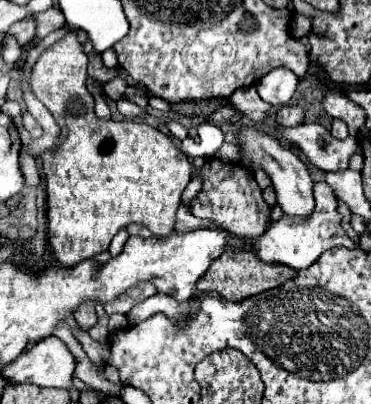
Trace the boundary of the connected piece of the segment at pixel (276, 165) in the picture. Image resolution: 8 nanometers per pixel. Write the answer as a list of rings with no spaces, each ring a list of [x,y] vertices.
[[[242,127],[238,131],[238,137],[240,137],[240,145],[244,149],[244,155],[242,155],[242,163],[244,165],[250,165],[252,169],[256,167],[262,167],[270,179],[272,179],[272,185],[276,189],[276,197],[278,197],[278,205],[282,207],[282,211],[286,215],[292,215],[292,217],[308,217],[312,215],[312,209],[314,209],[314,195],[312,195],[312,179],[310,179],[310,171],[308,167],[288,149],[284,149],[280,145],[278,139],[270,137],[268,133],[256,129],[256,127]]]

